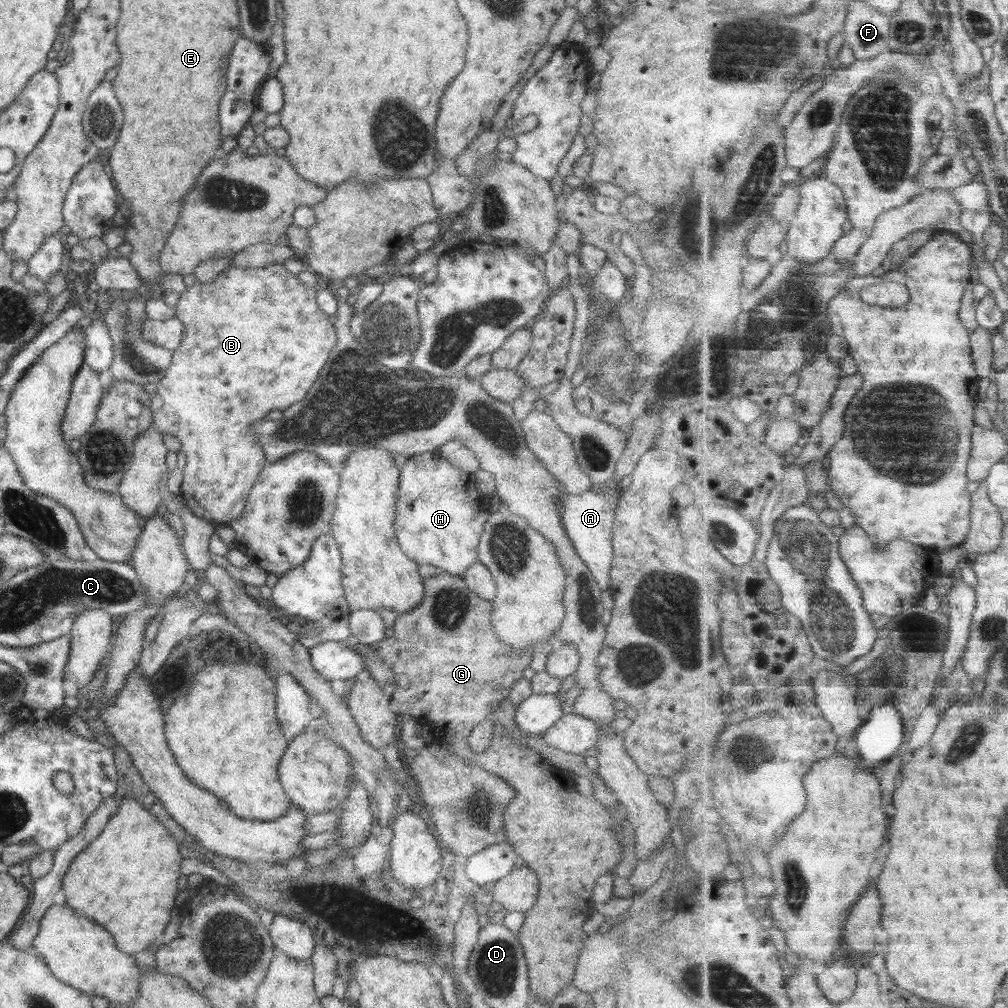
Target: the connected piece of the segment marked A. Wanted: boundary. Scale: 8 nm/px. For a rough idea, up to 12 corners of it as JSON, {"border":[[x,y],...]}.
{"border":[[591,490],[559,504],[564,531],[610,588],[611,526],[620,492]]}

